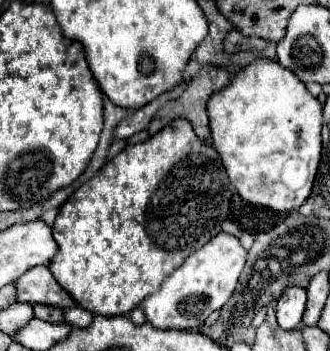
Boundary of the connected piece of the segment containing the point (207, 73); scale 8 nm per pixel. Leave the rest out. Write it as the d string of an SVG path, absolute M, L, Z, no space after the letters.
M212 65L202 67L194 77L186 81L186 89L182 97L178 97L176 101L168 101L162 107L162 113L160 111L156 113L156 117L148 125L148 133L150 135L158 133L162 129L162 119L170 123L176 117L184 117L192 123L192 129L200 139L208 139L210 129L206 115L206 101L210 93L222 89L228 83L228 79L230 79L228 73L220 67L212 67Z

